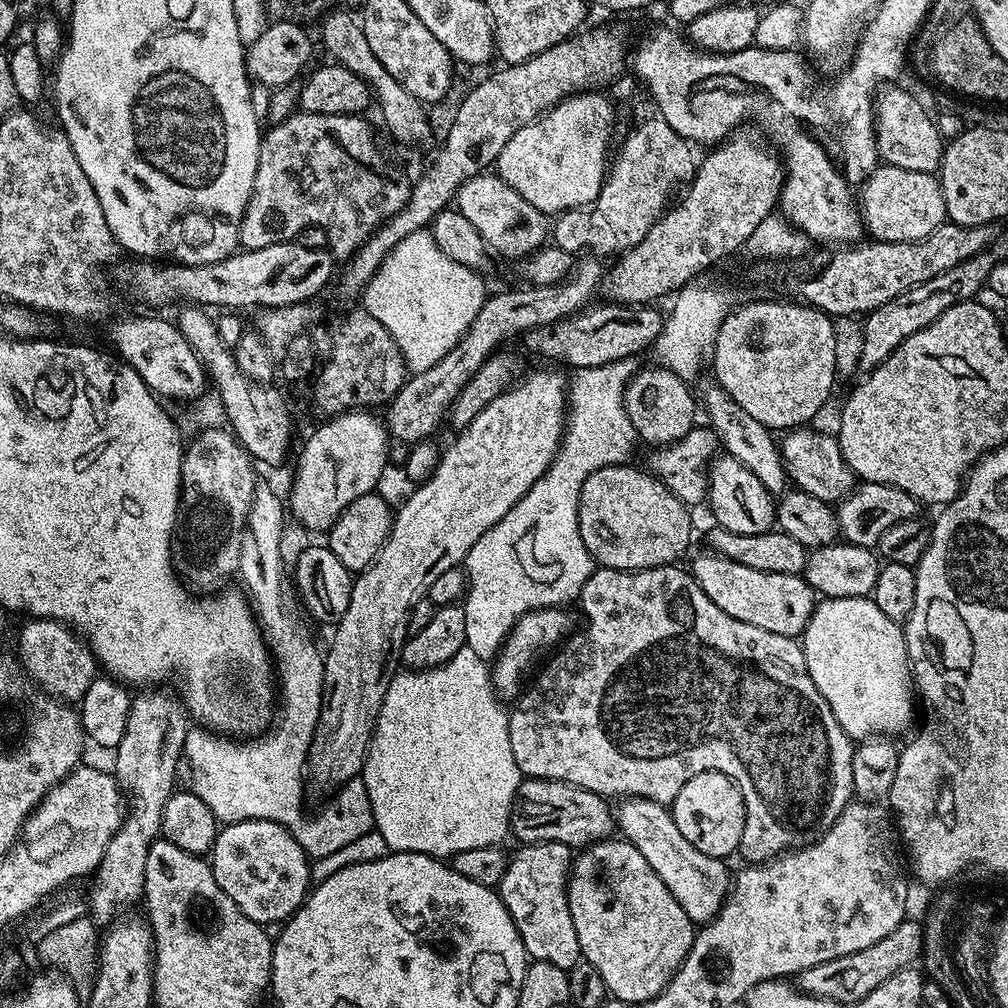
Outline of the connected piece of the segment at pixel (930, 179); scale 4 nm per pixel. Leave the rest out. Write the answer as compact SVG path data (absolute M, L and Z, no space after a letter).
M881 163L874 171L869 172L868 179L859 185L858 207L867 235L873 241L886 244L890 242L913 244L916 240L926 238L930 234L934 234L934 230L938 230L940 224L945 223L948 215L946 202L942 198L939 179L933 173L919 172L918 170L902 170L898 166L886 163Z

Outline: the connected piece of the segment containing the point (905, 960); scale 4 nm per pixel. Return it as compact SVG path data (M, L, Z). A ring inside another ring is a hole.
M905 918L886 938L874 942L874 946L866 946L866 950L854 950L854 954L842 954L842 958L830 958L830 962L822 962L818 966L810 966L810 970L798 973L798 987L801 992L809 992L811 996L830 998L842 1006L854 1006L870 990L882 986L890 974L898 974L898 970L915 965L924 951L924 930L919 919Z

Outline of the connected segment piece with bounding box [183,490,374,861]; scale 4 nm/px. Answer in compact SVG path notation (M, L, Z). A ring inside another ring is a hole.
M257 491L240 542L238 573L239 579L244 579L242 588L264 634L264 643L274 657L279 683L280 680L284 683L284 713L280 716L280 725L267 733L269 736L265 738L264 744L256 744L253 748L223 744L220 741L223 739L217 733L192 726L184 740L183 755L196 779L190 784L191 791L202 798L206 806L210 806L221 825L243 820L278 822L304 847L309 861L314 861L342 850L342 846L373 831L374 825L370 794L366 794L366 786L360 778L347 780L337 791L340 793L336 796L336 808L322 809L305 824L304 816L300 813L300 807L304 804L308 747L318 722L320 704L324 701L324 658L319 651L316 653L316 644L304 625L305 617L298 607L297 597L290 588L288 593L284 585L284 560L280 557L280 543L284 540L284 516L286 518L283 499L280 501L272 492Z

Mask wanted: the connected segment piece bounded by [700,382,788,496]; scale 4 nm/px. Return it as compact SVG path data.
M709 382L705 386L703 394L700 394L702 404L706 406L706 412L710 418L709 425L720 437L721 447L725 453L738 459L774 496L781 495L788 486L787 472L781 460L781 454L777 441L773 440L773 431L757 422L734 398L726 394L723 387L715 382Z

